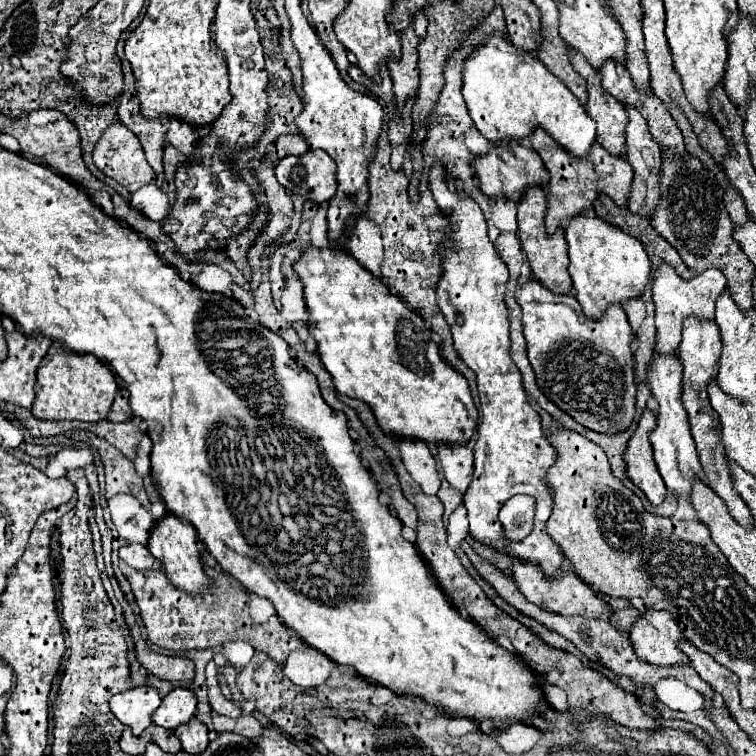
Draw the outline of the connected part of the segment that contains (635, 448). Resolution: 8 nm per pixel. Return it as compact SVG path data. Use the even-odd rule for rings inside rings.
M645 408L633 436L627 442L623 462L629 480L645 492L651 504L661 504L667 494L667 486L655 466L649 442L649 432L655 428L655 422L655 414L649 408Z

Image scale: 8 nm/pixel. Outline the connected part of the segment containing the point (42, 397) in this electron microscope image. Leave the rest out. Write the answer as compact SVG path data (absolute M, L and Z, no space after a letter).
M53 342L45 354L35 382L35 402L31 414L39 420L83 420L99 422L107 418L117 392L115 374L93 356L75 356L59 342Z

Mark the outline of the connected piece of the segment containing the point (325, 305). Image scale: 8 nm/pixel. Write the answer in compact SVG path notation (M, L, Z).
M307 246L301 258L293 264L299 274L305 292L305 304L309 312L309 334L317 342L317 354L333 378L337 392L363 400L371 406L383 432L425 442L467 442L477 426L477 408L473 404L467 380L449 364L443 364L439 346L431 338L431 330L423 318L415 314L399 296L391 294L387 284L375 274L369 274L349 252L327 246Z

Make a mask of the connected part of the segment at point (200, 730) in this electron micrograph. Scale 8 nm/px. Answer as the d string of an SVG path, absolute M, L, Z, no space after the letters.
M191 718L187 724L177 726L177 728L175 728L175 734L177 734L177 738L181 740L183 750L189 752L189 754L199 754L199 752L203 752L203 750L207 748L207 744L209 744L209 738L207 738L209 730L207 730L207 726L205 726L203 722L199 722L197 718Z

